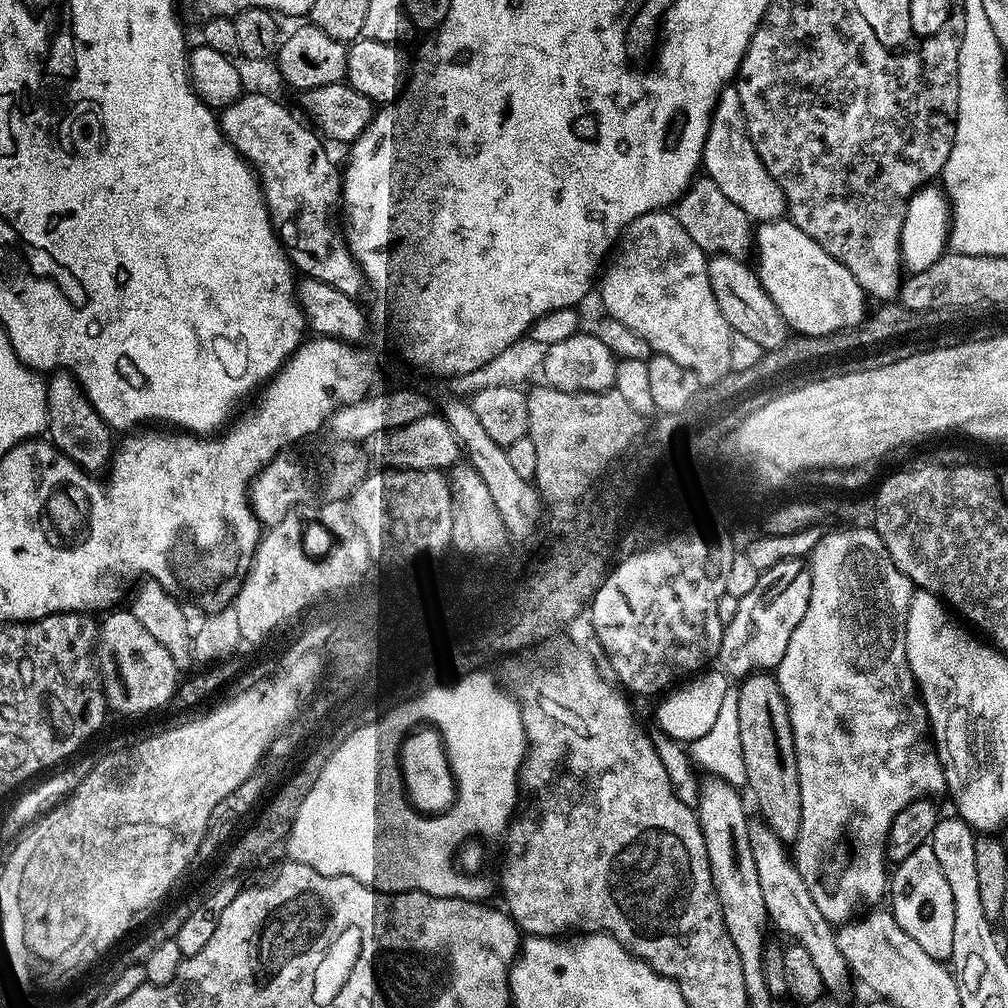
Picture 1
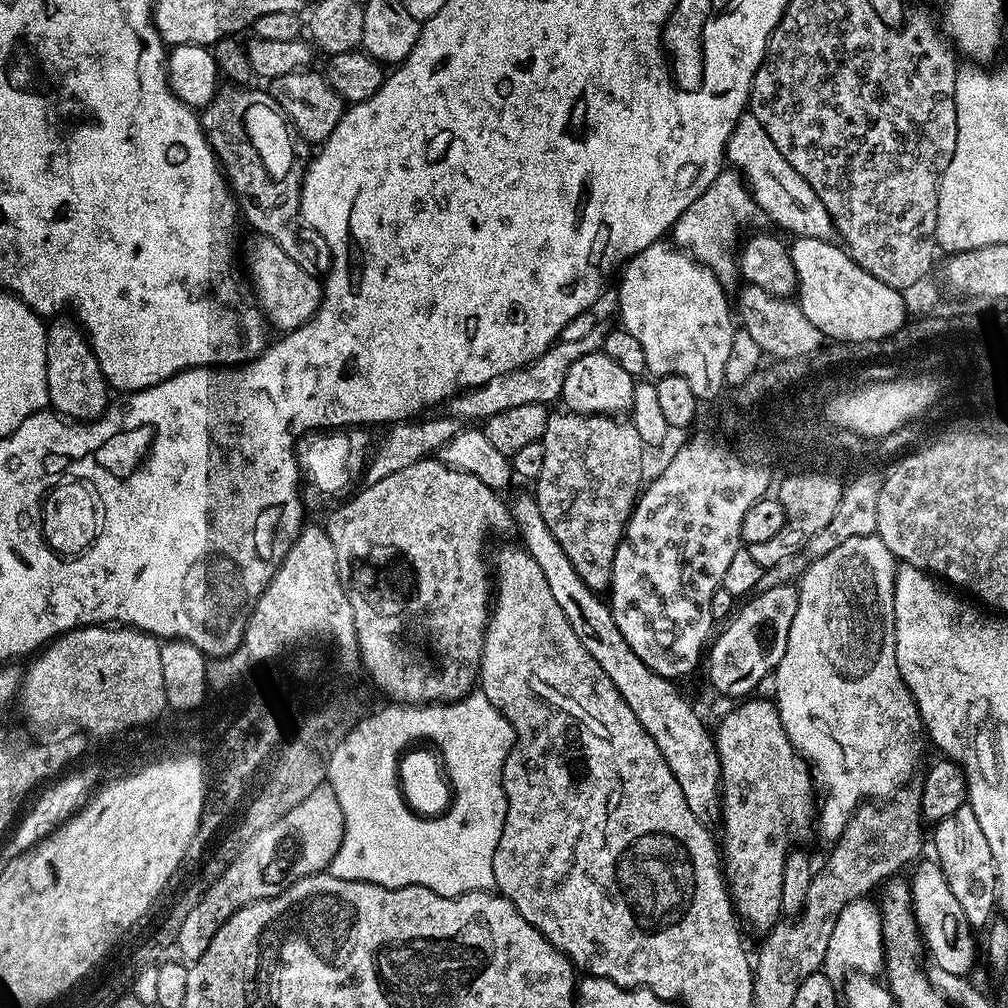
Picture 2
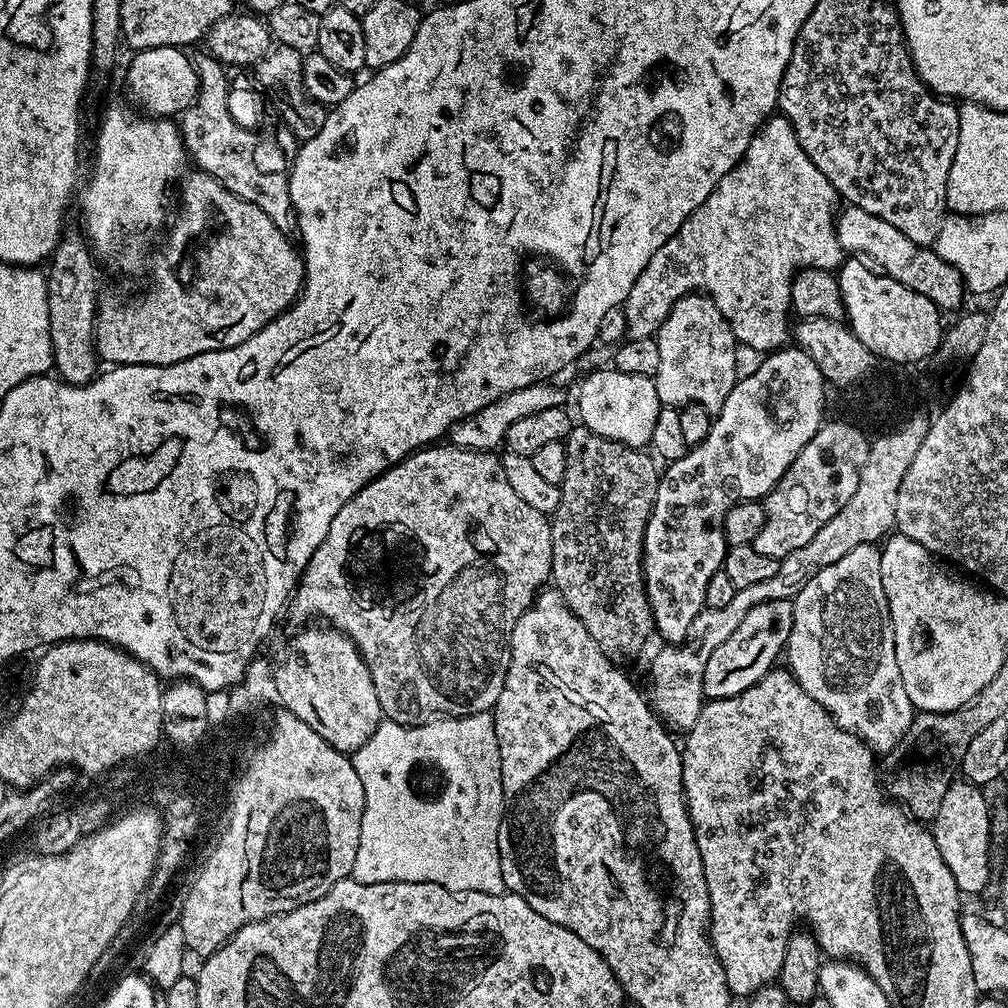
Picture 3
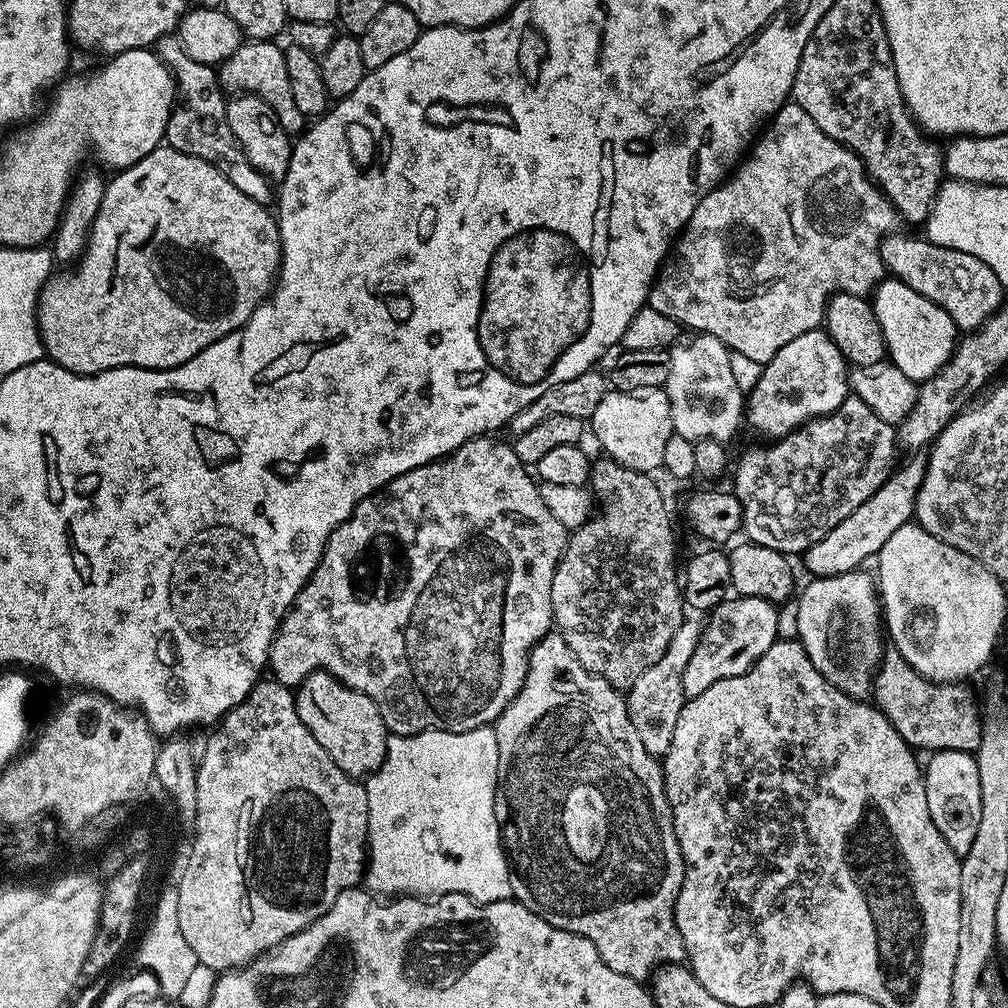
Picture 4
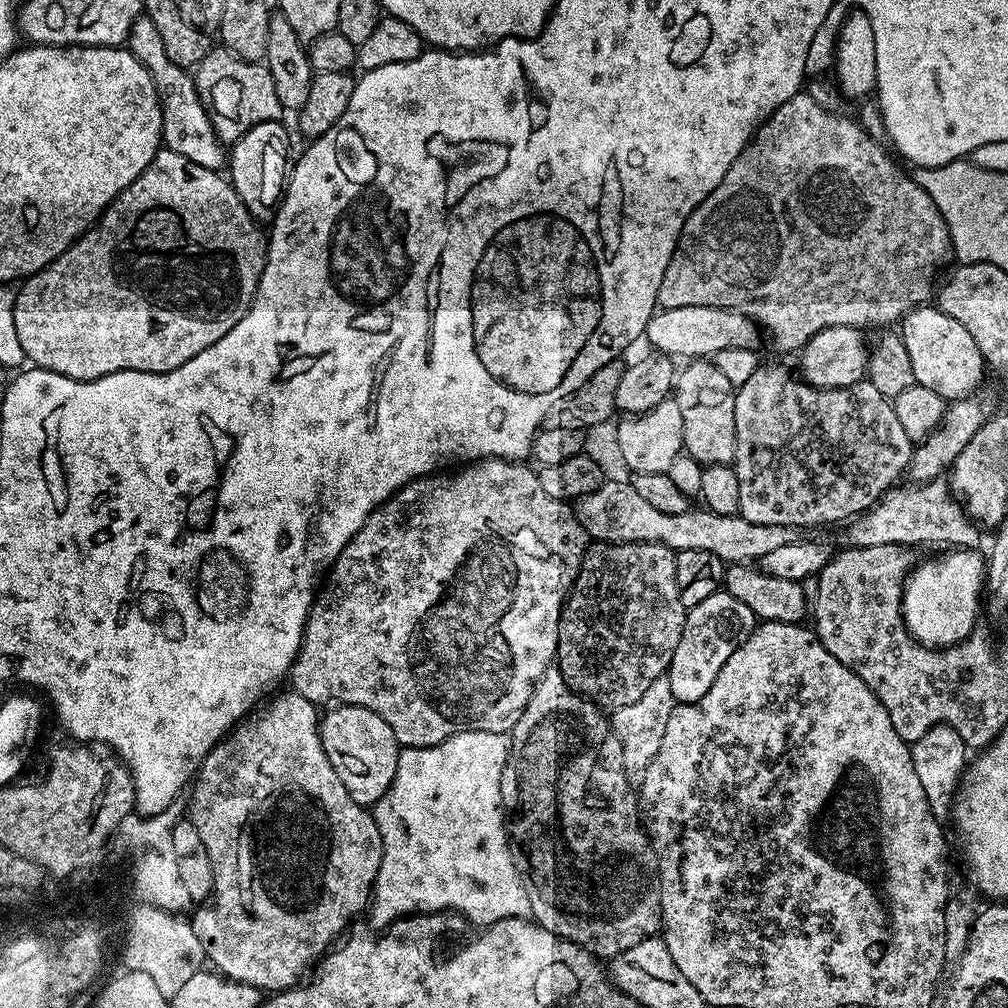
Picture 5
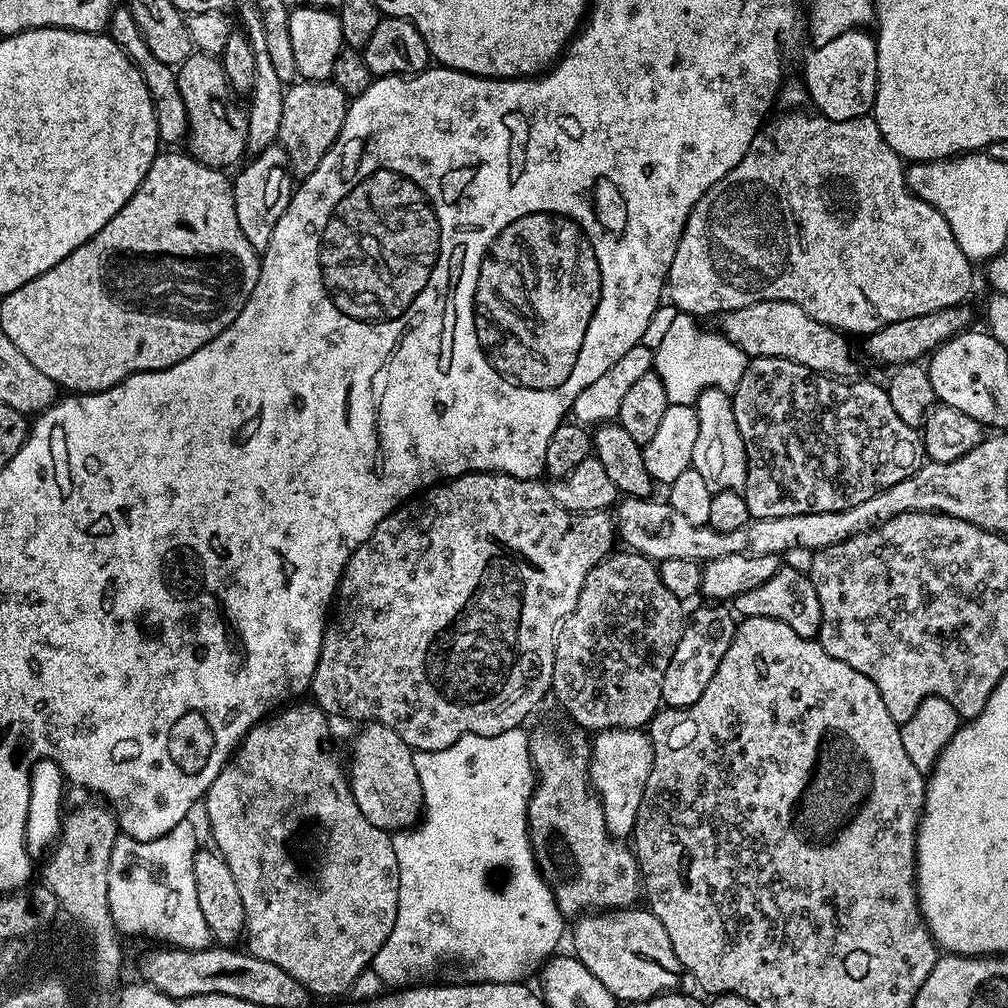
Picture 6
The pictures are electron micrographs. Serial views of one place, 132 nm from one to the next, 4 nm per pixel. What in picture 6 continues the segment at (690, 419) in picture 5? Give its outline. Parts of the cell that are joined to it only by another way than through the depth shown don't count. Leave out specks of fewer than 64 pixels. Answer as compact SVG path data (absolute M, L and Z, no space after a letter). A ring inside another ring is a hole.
M705 388L694 407L698 414L698 438L694 442L692 467L698 470L698 474L702 474L706 486L712 493L722 490L741 491L746 482L748 459L742 434L738 430L738 422L734 422L731 395L717 388Z

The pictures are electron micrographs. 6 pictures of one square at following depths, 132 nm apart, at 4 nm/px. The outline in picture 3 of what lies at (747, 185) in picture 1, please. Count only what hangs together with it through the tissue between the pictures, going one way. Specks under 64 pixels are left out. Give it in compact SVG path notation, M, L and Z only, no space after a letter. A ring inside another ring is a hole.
M841 207L834 223L836 237L845 253L859 254L867 258L883 275L894 278L902 282L902 286L930 298L930 302L934 302L941 310L956 308L963 300L965 303L966 289L959 270L947 264L931 247L910 242L900 230L894 230L890 222L882 222L882 218L866 214L866 210L861 208Z

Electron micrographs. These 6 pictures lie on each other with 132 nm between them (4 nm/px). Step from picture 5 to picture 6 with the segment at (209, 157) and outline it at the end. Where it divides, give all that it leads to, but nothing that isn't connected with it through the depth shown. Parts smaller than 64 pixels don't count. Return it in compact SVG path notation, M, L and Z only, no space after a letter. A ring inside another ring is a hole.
M118 6L112 12L108 32L112 40L135 61L142 78L146 82L146 86L150 90L150 98L154 106L154 122L158 126L161 145L179 145L176 143L179 140L181 143L187 137L188 119L186 118L186 102L182 102L182 90L178 90L178 82L176 81L173 65L163 64L154 58L149 47L146 46L145 39L142 38L141 32L137 28L137 23L134 22L133 14L128 7Z

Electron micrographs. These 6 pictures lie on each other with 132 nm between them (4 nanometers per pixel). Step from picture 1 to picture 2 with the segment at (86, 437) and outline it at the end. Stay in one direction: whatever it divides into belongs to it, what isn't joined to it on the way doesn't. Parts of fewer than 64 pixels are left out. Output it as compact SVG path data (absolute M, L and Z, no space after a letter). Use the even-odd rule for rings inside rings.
M56 318L47 325L48 345L46 346L46 386L49 405L59 415L73 422L97 420L110 403L110 389L98 366L88 337L75 319Z

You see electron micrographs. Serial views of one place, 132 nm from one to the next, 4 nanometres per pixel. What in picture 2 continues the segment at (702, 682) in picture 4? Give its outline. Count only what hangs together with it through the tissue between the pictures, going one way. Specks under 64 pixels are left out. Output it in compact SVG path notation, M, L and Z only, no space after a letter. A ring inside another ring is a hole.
M795 583L779 584L749 595L732 612L720 637L718 632L707 649L708 680L712 683L713 693L731 698L744 698L755 693L762 680L778 666L786 650L790 622L794 622L797 610L798 588Z

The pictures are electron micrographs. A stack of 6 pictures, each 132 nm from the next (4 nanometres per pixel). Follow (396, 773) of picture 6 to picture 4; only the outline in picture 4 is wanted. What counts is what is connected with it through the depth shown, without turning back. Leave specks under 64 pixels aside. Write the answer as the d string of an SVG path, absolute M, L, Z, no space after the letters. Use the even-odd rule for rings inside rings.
M323 670L310 674L295 689L294 695L298 718L306 722L310 734L318 738L318 746L334 758L347 776L368 778L380 769L386 758L390 733L384 725L380 707L373 700Z

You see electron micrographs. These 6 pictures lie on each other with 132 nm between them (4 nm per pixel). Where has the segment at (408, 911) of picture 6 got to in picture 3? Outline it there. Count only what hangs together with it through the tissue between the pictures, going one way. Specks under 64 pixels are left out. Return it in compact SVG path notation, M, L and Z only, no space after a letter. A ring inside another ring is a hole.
M479 712L469 716L450 716L447 718L432 718L427 722L413 724L399 724L393 720L381 719L380 725L370 734L370 738L362 745L357 752L351 753L350 759L354 770L358 772L358 778L362 780L362 790L364 791L364 813L362 814L362 826L360 827L360 841L358 842L358 854L354 858L351 879L363 884L373 884L374 882L434 882L443 888L449 888L455 892L485 892L486 894L500 895L505 891L504 879L502 878L502 862L498 854L498 826L504 813L504 795L502 794L502 762L500 761L500 751L498 750L498 734L494 730L491 712Z

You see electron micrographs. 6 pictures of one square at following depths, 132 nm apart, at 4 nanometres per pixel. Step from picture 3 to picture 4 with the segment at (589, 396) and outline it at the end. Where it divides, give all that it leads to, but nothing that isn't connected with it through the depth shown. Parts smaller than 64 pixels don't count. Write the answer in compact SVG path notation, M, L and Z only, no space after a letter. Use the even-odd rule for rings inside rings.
M647 388L633 392L605 391L602 402L590 417L590 432L596 435L598 443L604 447L603 455L616 460L630 470L649 474L662 465L662 453L666 442L674 435L670 418L670 398L663 388Z

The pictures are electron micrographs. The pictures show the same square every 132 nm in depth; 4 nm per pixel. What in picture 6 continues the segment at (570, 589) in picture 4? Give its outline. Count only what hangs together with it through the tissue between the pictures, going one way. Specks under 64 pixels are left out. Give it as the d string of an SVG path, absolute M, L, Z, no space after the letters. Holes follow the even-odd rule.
M616 550L590 574L586 574L586 582L582 582L582 590L576 599L576 605L566 619L560 624L560 630L556 634L556 649L554 650L554 674L552 675L551 695L556 695L558 703L564 707L564 712L573 720L575 727L580 730L587 730L589 733L605 732L611 728L638 728L643 729L651 725L653 716L662 708L662 677L666 674L666 666L670 666L670 658L674 658L674 650L678 650L678 642L684 633L686 623L685 605L666 588L660 577L658 567L641 552L631 550Z

